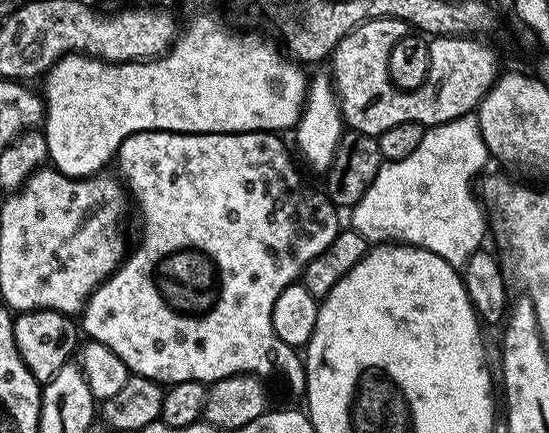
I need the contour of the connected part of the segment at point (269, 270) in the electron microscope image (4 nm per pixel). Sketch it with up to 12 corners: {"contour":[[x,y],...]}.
{"contour":[[277,133],[128,136],[142,243],[90,294],[131,374],[275,370],[340,229]]}

